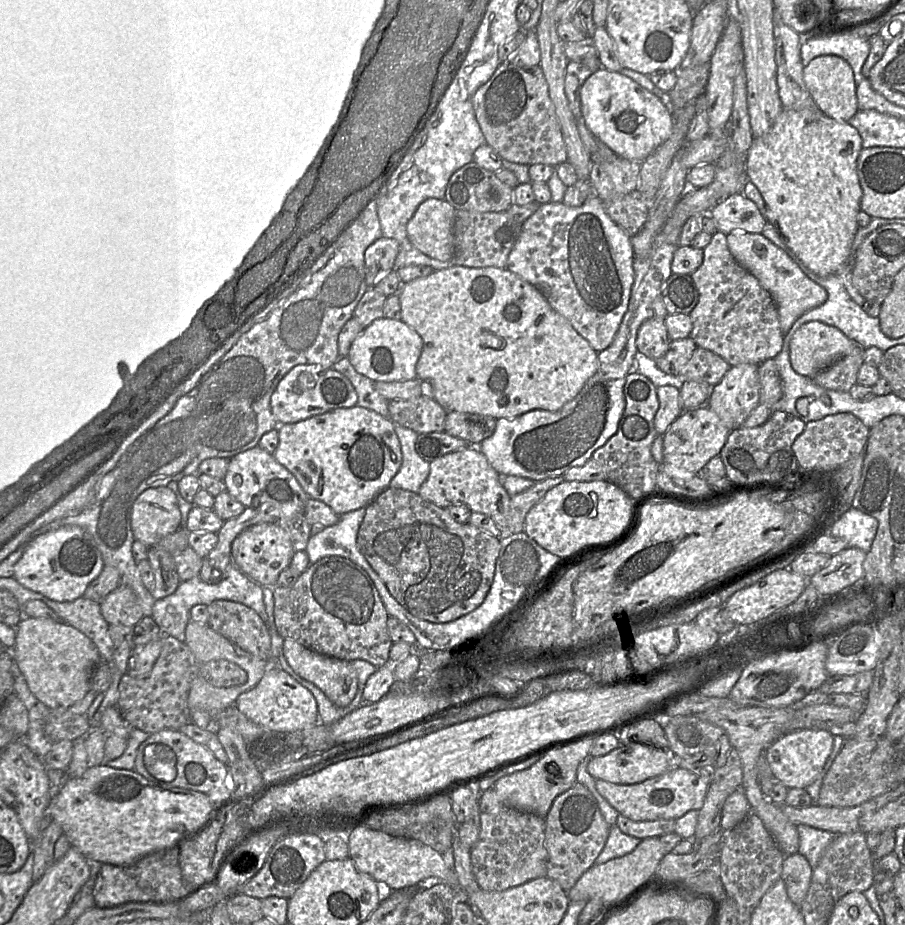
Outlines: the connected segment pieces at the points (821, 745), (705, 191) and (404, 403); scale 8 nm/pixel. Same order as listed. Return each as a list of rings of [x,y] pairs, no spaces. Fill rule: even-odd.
[[[798,729],[785,733],[765,751],[773,777],[787,788],[806,788],[822,771],[833,749],[833,736],[828,730]]]
[[[729,135],[725,151],[714,163],[715,177],[713,181],[704,187],[689,188],[681,196],[673,212],[666,220],[660,232],[656,235],[647,256],[643,259],[634,259],[634,283],[631,289],[627,311],[611,345],[607,349],[598,352],[597,372],[585,383],[578,395],[555,412],[533,410],[512,419],[500,418],[496,420],[496,429],[490,437],[481,442],[480,452],[486,457],[489,464],[497,473],[523,477],[535,482],[563,476],[569,469],[584,465],[592,458],[593,453],[598,448],[605,445],[616,433],[618,423],[625,408],[623,388],[626,376],[638,352],[636,347],[637,333],[640,326],[645,321],[654,317],[653,302],[662,294],[663,284],[666,283],[672,274],[671,263],[673,255],[679,247],[678,242],[682,228],[690,217],[698,214],[707,214],[718,203],[743,190],[748,181],[746,161],[747,158],[736,150]]]
[[[420,395],[410,399],[391,400],[388,411],[388,418],[393,424],[417,434],[442,432],[445,429],[447,412],[430,397]]]

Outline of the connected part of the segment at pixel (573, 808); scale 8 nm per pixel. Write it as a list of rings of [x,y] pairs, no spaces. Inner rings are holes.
[[[576,782],[557,796],[545,817],[547,877],[556,881],[565,891],[569,891],[594,865],[608,839],[610,827],[604,820],[595,798],[584,785]]]

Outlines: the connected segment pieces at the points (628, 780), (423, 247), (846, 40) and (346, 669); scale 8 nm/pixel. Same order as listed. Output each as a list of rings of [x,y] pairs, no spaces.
[[[620,744],[610,753],[592,757],[587,765],[589,774],[614,784],[631,785],[660,775],[673,767],[668,749],[650,744]]]
[[[427,199],[407,223],[407,236],[428,257],[451,261],[455,257],[454,222],[455,209],[445,199]]]
[[[828,23],[804,36],[800,46],[802,64],[806,66],[813,58],[832,54],[845,59],[854,73],[856,86],[863,80],[862,66],[870,51],[869,38],[852,32],[857,28],[840,28]]]
[[[284,638],[283,653],[291,668],[300,677],[317,686],[336,706],[345,707],[355,697],[358,678],[355,669],[349,661],[319,654],[290,638]]]

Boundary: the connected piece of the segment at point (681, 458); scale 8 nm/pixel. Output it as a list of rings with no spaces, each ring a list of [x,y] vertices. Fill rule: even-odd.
[[[707,405],[683,411],[663,435],[663,462],[692,473],[700,473],[710,459],[719,456],[730,431],[718,415]]]

